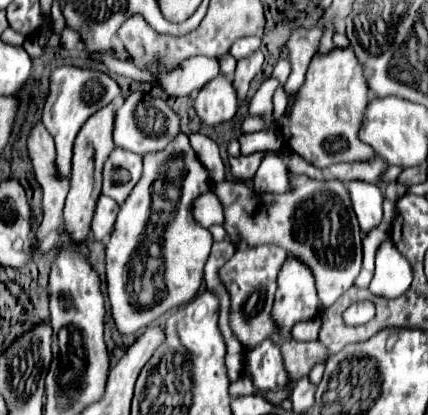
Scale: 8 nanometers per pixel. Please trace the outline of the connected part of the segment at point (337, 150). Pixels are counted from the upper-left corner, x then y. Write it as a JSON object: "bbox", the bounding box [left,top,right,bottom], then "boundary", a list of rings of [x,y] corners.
{"bbox":[279,48,375,168],"boundary":[[[333,48],[327,54],[315,54],[303,88],[291,96],[291,104],[279,121],[280,133],[287,146],[317,168],[327,168],[337,162],[369,160],[375,152],[369,144],[357,138],[361,116],[369,104],[367,80],[351,48]]]}

